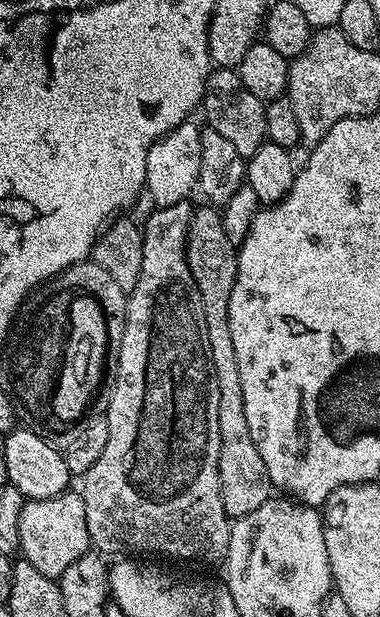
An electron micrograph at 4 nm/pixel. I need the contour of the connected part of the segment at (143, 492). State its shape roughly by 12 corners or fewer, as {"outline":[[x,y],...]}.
{"outline":[[154,209],[128,294],[92,548],[222,560],[219,389]]}

